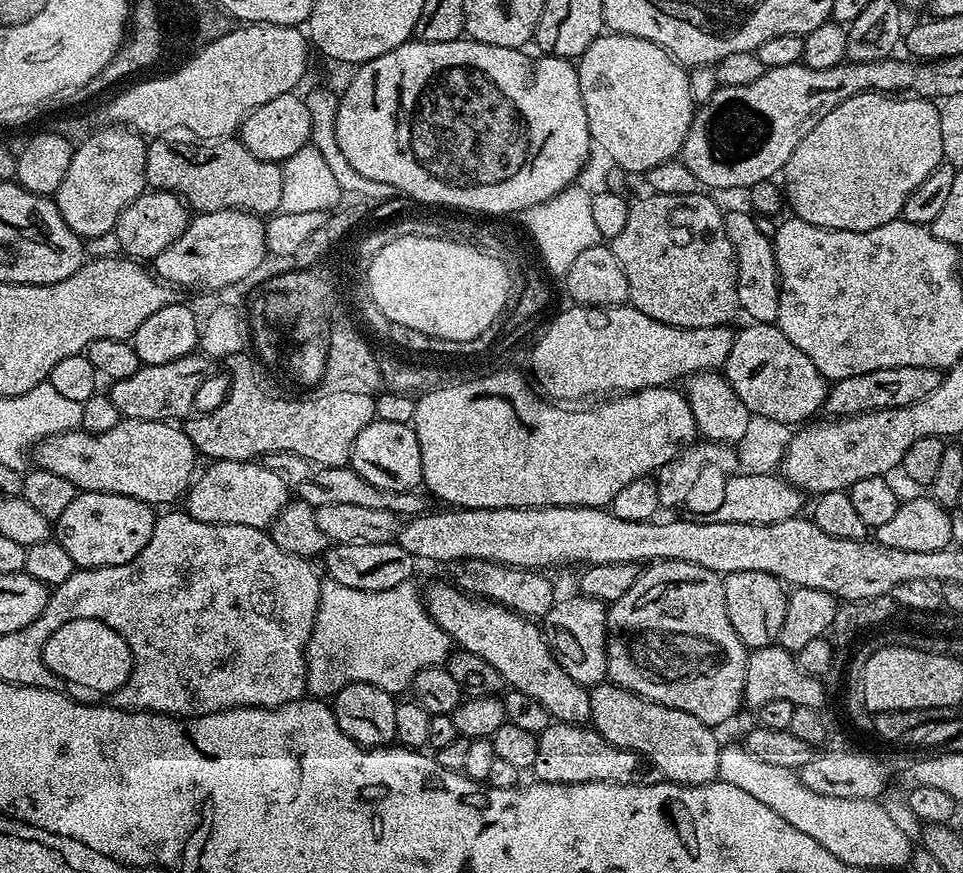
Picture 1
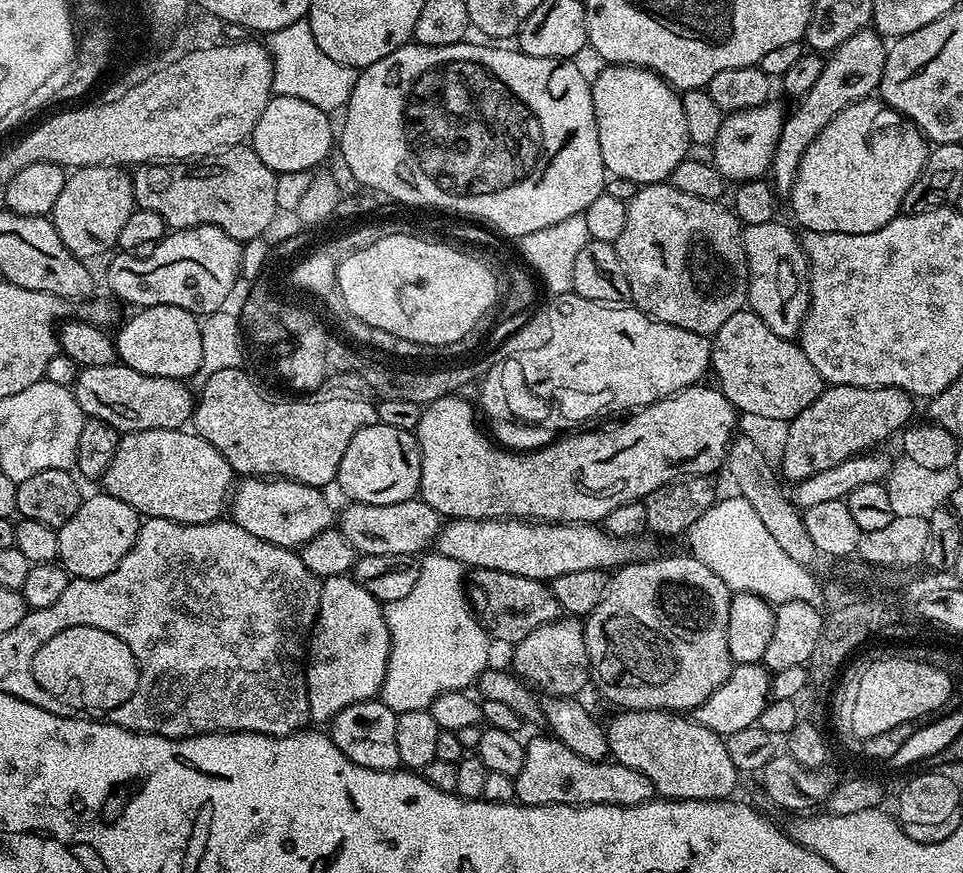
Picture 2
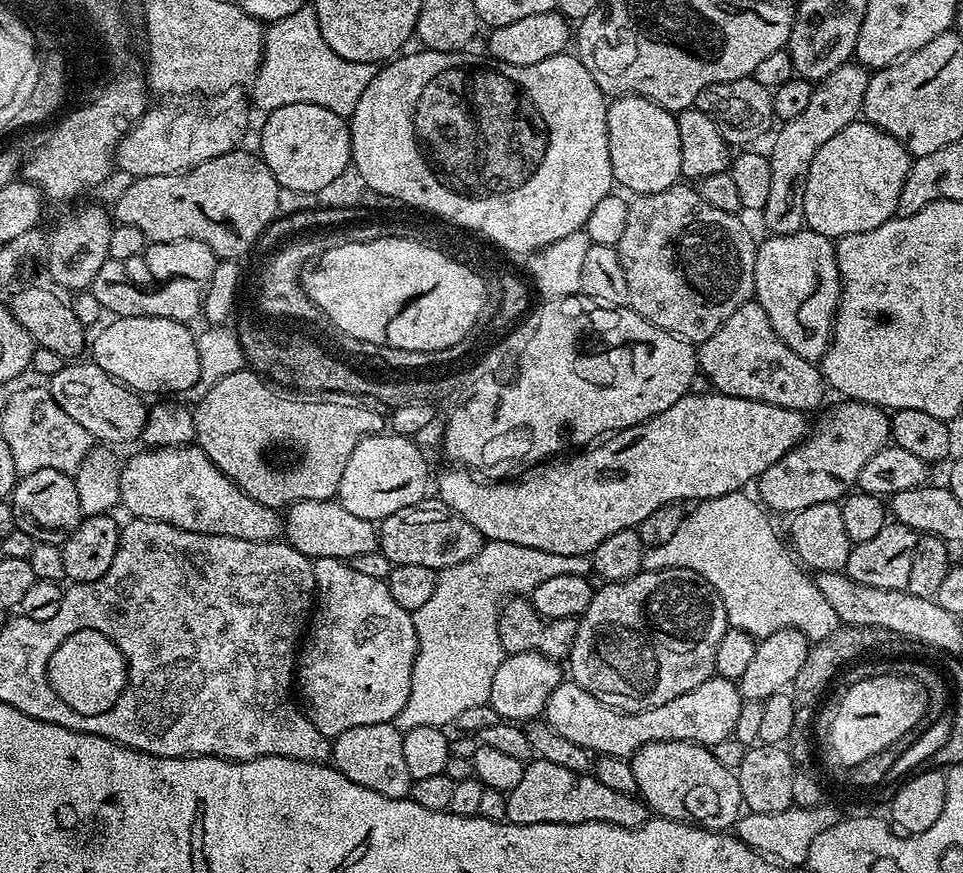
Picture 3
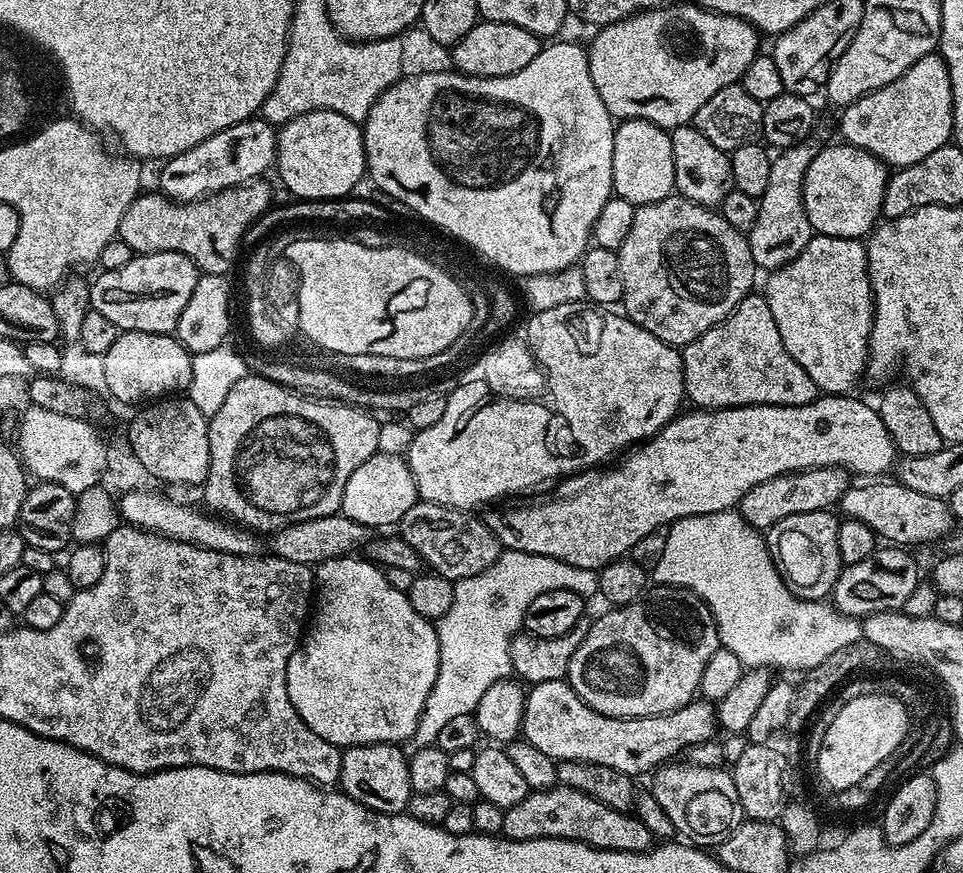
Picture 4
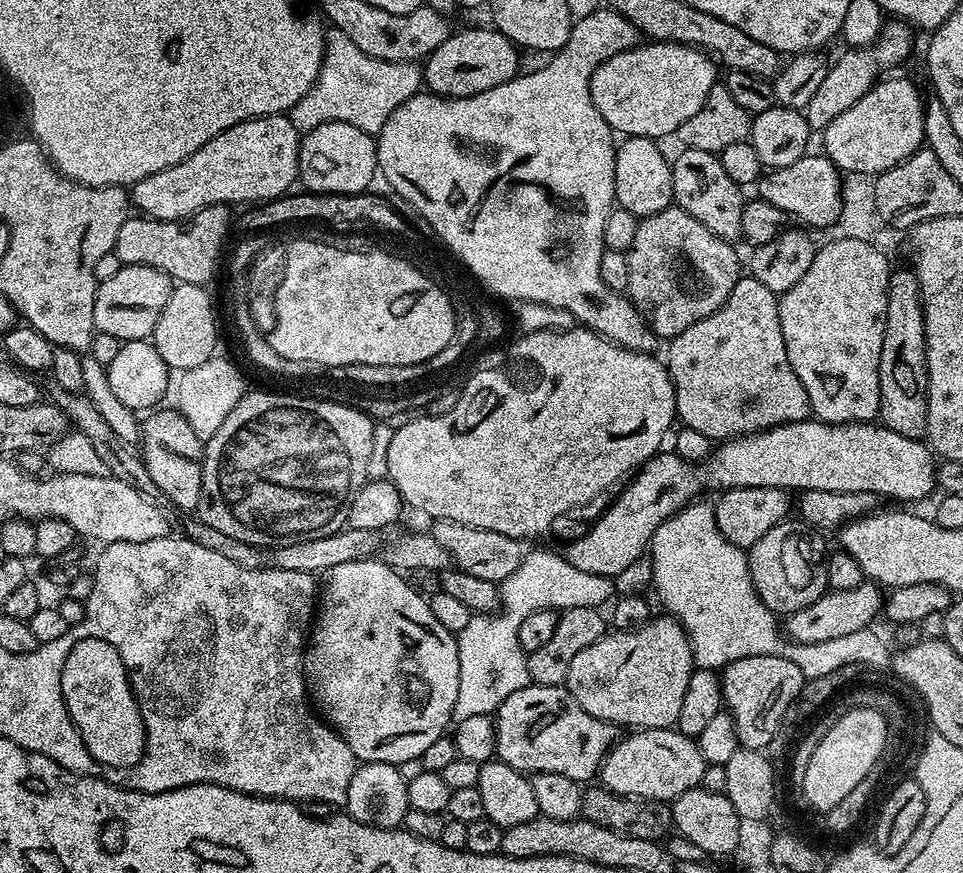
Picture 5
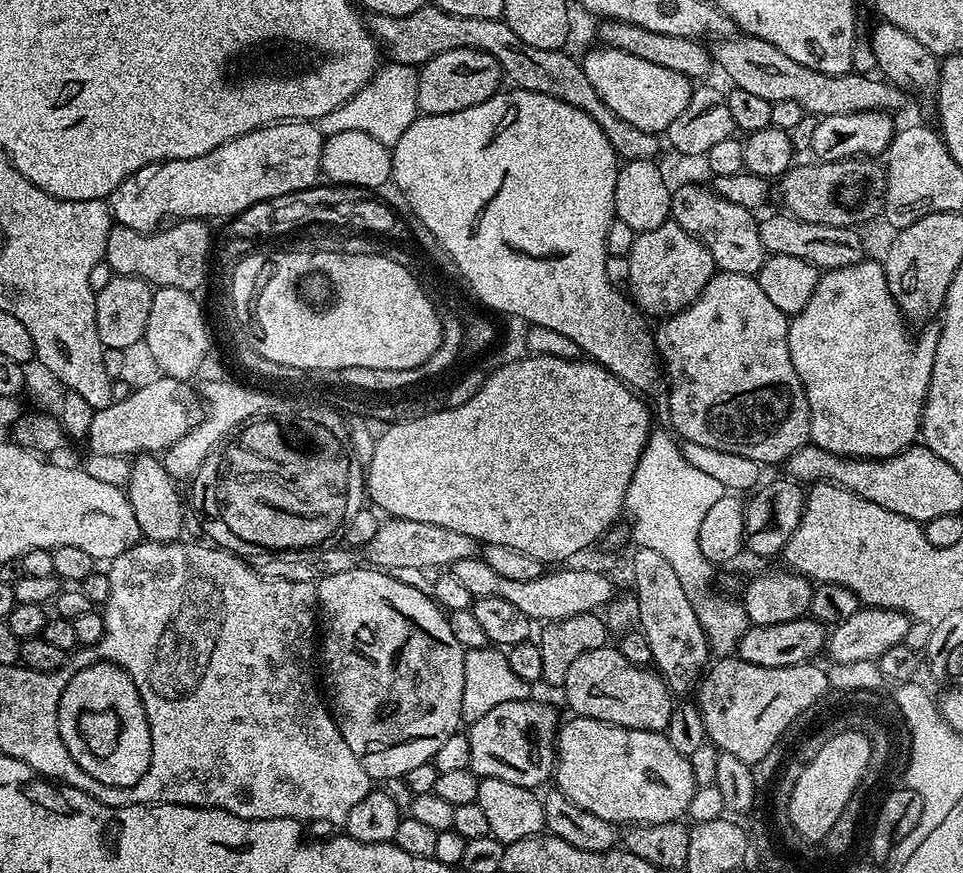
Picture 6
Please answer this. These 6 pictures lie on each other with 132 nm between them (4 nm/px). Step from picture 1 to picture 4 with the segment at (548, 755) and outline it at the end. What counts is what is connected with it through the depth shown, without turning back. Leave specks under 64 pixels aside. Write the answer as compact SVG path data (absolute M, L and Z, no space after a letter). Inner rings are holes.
M553 786L540 791L529 791L518 806L503 809L501 833L507 840L533 840L534 838L558 838L559 840L573 840L589 844L602 850L618 850L619 852L647 852L653 847L654 837L650 830L643 825L635 814L619 812L594 798L590 794L582 794L582 790L570 790Z

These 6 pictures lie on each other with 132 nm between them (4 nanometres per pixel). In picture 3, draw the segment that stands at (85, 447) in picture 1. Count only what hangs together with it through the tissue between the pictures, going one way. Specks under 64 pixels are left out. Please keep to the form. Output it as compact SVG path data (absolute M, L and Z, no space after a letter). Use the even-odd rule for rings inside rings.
M199 446L145 447L143 451L134 453L128 461L125 459L120 469L120 504L129 512L129 517L166 522L198 534L246 538L246 542L266 542L281 535L281 513L275 508L262 506L262 502L254 502L254 498L238 487L236 481L222 474L222 470L210 462Z

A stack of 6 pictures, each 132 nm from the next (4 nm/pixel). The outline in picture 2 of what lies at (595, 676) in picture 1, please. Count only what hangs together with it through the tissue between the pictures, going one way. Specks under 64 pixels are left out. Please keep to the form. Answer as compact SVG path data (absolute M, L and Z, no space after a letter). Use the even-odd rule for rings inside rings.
M561 618L546 626L538 626L538 630L530 630L526 638L519 640L511 652L511 671L525 684L535 686L548 696L575 697L580 694L576 692L590 684L592 663L586 654L584 625L579 619Z

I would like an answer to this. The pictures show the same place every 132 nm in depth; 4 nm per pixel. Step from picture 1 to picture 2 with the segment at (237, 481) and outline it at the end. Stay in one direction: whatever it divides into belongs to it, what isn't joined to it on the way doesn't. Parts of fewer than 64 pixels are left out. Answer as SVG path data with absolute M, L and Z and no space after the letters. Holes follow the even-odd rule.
M249 476L235 485L230 497L230 519L233 524L254 534L254 538L299 550L306 542L333 527L334 512L332 516L332 508L324 495L321 489L311 488L297 480Z

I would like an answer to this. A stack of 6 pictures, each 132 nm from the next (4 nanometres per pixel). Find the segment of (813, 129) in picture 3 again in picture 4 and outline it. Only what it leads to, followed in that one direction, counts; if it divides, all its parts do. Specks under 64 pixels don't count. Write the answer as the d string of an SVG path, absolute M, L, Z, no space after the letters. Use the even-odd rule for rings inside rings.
M804 146L785 148L772 156L770 179L766 182L766 190L758 197L758 218L746 234L757 269L775 270L794 262L794 258L806 250L806 242L813 238L814 233L804 209L804 179L812 157L813 153L807 152Z

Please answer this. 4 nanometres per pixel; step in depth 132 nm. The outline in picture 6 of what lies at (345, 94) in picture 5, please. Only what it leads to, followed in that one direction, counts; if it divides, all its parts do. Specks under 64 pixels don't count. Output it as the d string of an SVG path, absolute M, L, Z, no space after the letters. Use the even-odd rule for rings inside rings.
M395 62L381 67L369 80L367 86L358 90L345 104L336 110L330 110L321 120L315 121L316 129L325 138L334 134L343 134L346 130L362 130L362 134L370 134L370 138L378 138L382 146L389 150L406 134L409 126L416 121L418 115L418 78L419 71L411 64Z

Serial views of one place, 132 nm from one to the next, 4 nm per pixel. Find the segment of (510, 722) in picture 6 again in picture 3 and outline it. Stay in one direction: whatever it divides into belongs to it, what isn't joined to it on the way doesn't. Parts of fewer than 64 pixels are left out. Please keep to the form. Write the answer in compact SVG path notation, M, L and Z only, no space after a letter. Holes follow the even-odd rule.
M713 674L706 682L702 682L702 686L694 686L694 690L686 690L686 694L678 694L678 698L670 698L670 702L662 702L662 706L654 706L650 710L641 712L620 712L616 708L606 706L606 702L598 702L594 694L582 690L582 686L578 686L575 680L568 678L557 686L554 694L550 694L542 716L559 736L588 749L589 753L599 754L601 757L631 758L649 742L685 740L691 744L711 746L723 740L733 739L733 732L738 726L738 714L744 702L745 699L740 695L740 686L737 681Z

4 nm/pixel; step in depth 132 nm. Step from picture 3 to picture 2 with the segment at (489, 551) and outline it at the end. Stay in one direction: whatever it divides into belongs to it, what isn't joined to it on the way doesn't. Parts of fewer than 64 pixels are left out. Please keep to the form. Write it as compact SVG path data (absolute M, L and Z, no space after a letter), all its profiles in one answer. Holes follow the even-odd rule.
M437 550L428 555L420 560L420 573L418 582L414 582L414 590L410 590L406 598L390 600L384 604L384 617L390 630L392 649L379 699L397 714L410 710L428 710L435 699L444 692L471 689L471 684L473 687L490 666L488 660L490 637L476 619L468 602L465 566L454 558L444 557Z

